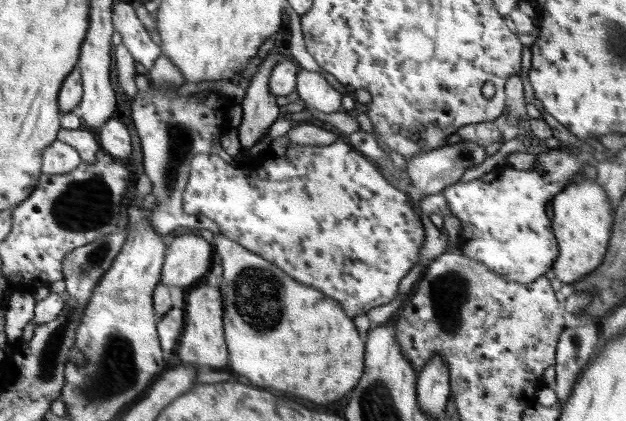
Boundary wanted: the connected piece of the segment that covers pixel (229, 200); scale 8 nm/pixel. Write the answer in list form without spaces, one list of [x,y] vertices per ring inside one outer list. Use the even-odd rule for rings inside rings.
[[[298,144],[288,145],[286,159],[266,160],[264,164],[256,165],[254,168],[250,168],[242,160],[224,162],[223,158],[212,153],[199,154],[191,162],[190,182],[187,184],[186,192],[183,193],[183,209],[188,214],[202,214],[219,223],[219,230],[226,238],[237,242],[254,254],[262,255],[268,259],[268,262],[275,263],[276,266],[280,267],[280,270],[290,274],[296,282],[302,282],[316,287],[316,290],[323,291],[328,298],[333,298],[340,303],[340,306],[343,306],[348,318],[356,318],[359,314],[367,314],[372,308],[387,304],[396,298],[402,278],[410,270],[414,270],[414,266],[421,265],[418,257],[425,239],[424,227],[421,222],[422,212],[415,213],[415,206],[411,203],[411,195],[408,194],[408,189],[403,184],[398,185],[398,188],[393,184],[388,184],[388,180],[378,172],[378,168],[372,166],[361,152],[352,150],[346,144],[342,144],[338,152],[334,152],[334,150],[310,152],[310,150],[312,150],[312,145],[301,148]]]

